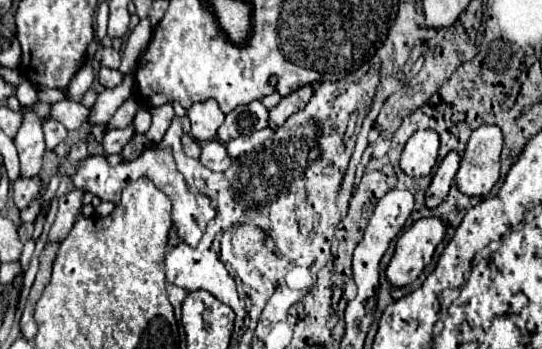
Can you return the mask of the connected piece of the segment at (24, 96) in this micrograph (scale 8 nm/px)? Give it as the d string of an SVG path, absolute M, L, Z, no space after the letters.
M24 81L24 83L18 85L18 89L16 89L16 97L18 97L20 105L24 105L24 107L26 107L26 105L32 105L32 103L38 101L36 87L34 87L30 81Z

